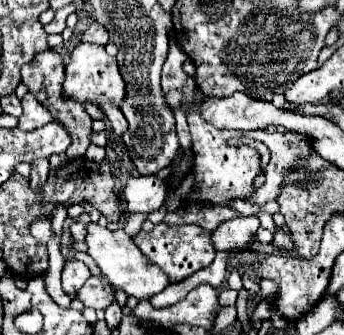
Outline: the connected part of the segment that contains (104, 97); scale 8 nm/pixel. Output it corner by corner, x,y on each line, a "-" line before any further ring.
78,44
72,54
70,54
70,62
64,68
66,76
62,82
62,96
66,100
74,100
80,104
96,104
98,108
102,108
102,104
112,102
112,104
122,104
122,100
126,100
126,84
122,80
122,74
118,70
116,58
106,54
104,46
98,44

